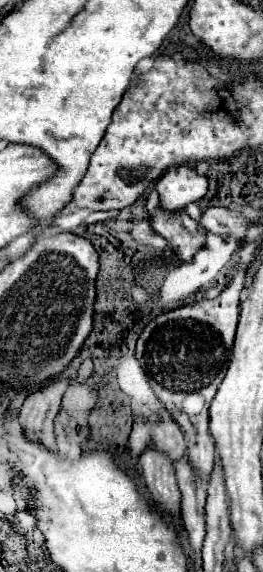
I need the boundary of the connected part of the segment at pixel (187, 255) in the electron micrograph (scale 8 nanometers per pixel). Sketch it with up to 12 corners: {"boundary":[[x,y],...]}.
{"boundary":[[156,208],[152,228],[182,262],[204,246],[206,228]]}

